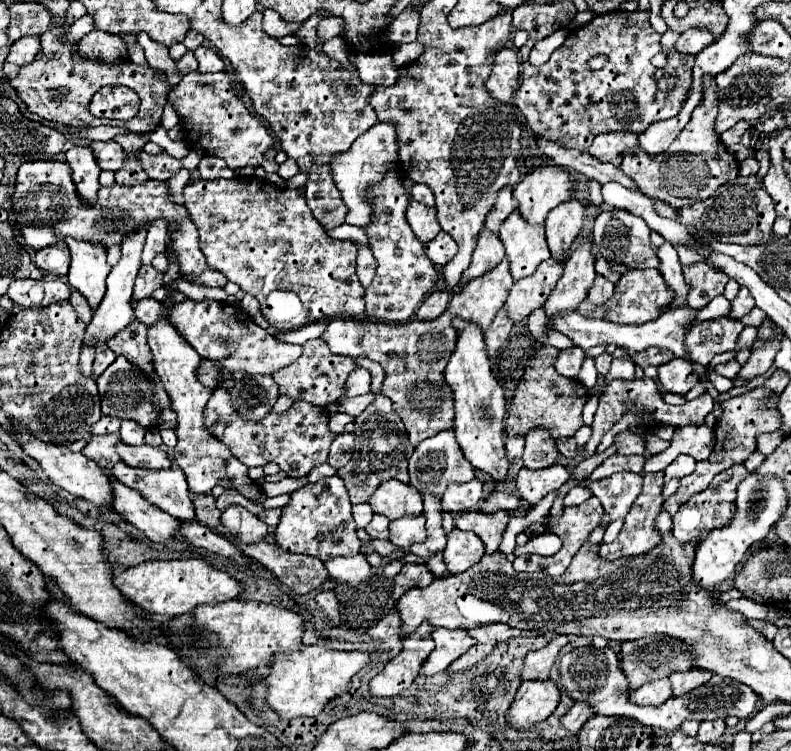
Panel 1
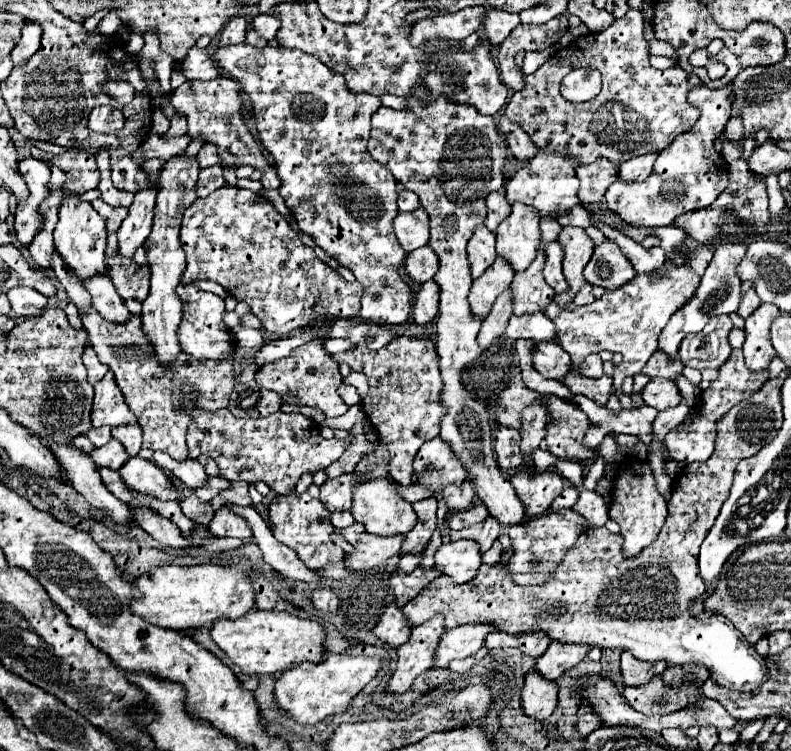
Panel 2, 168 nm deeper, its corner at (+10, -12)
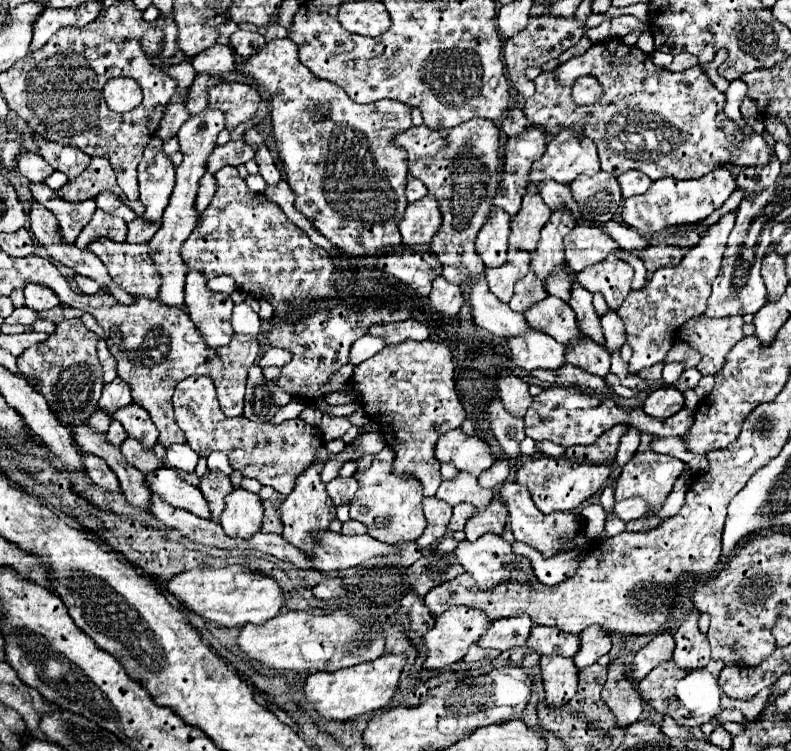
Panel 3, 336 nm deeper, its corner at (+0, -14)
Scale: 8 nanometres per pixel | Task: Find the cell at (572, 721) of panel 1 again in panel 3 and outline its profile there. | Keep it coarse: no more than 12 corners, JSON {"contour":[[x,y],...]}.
{"contour":[[612,660],[602,700],[618,726],[642,714],[630,668]]}

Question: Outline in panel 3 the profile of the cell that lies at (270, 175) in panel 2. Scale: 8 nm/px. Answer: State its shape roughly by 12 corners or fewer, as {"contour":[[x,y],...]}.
{"contour":[[266,146],[256,152],[260,176],[276,186],[282,180]]}

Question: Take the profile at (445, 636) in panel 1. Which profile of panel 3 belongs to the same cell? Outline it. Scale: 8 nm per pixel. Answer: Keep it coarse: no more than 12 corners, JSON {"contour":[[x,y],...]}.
{"contour":[[528,616],[494,620],[476,644],[500,652],[522,646]]}

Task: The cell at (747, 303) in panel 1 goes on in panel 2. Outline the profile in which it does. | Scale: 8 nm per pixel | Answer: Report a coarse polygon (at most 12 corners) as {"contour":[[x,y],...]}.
{"contour":[[742,282],[738,316],[748,318],[760,302],[754,286]]}

